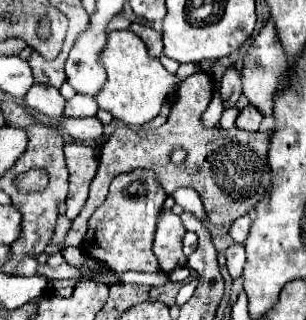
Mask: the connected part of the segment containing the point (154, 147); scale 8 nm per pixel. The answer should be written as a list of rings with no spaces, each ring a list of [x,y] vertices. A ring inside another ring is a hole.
[[[199,71],[179,84],[175,104],[163,126],[149,130],[143,128],[135,130],[129,126],[115,128],[107,144],[101,148],[99,168],[91,182],[87,204],[81,210],[81,214],[73,220],[73,226],[67,232],[61,248],[81,246],[87,232],[87,220],[95,212],[95,208],[103,204],[111,180],[119,174],[137,168],[153,170],[167,194],[169,190],[177,190],[183,186],[195,188],[201,194],[207,218],[213,224],[229,226],[235,218],[245,216],[255,208],[255,204],[265,196],[265,190],[269,186],[269,166],[267,166],[269,132],[245,132],[239,128],[205,130],[201,126],[201,114],[205,112],[211,94],[213,94],[211,76]],[[175,148],[183,148],[187,152],[185,162],[181,164],[171,162],[171,152]]]

